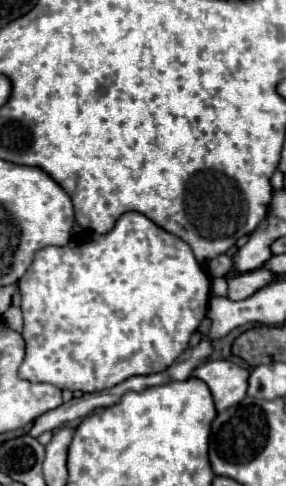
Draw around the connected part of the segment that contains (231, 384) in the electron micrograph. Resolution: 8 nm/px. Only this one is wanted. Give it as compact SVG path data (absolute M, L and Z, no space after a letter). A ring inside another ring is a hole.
M207 360L199 368L195 368L191 376L207 382L217 412L239 404L247 396L249 370L231 360Z

